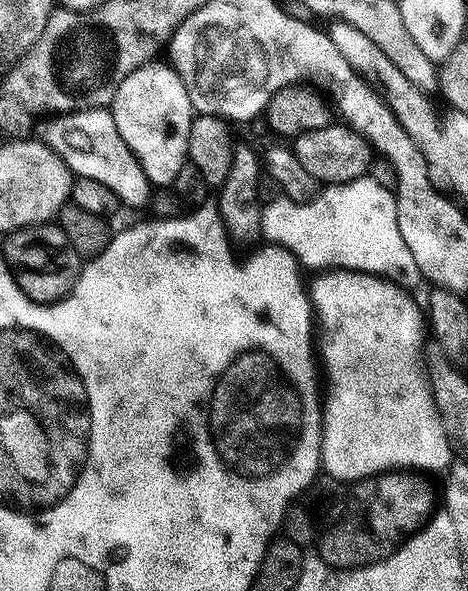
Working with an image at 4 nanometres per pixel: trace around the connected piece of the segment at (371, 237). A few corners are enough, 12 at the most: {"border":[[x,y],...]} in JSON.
{"border":[[380,178],[276,197],[261,234],[302,268],[390,279],[411,249]]}

